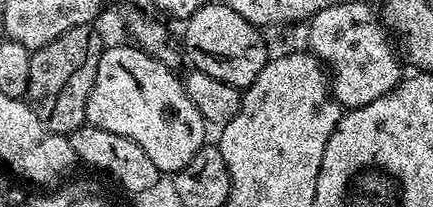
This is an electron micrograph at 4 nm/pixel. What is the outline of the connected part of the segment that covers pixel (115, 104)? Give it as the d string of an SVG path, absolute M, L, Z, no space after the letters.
M133 43L103 48L86 108L89 124L124 135L144 147L144 155L156 163L162 175L181 172L208 141L208 122L196 111L196 103L188 99L183 78L174 73L177 72L171 66L150 57Z

